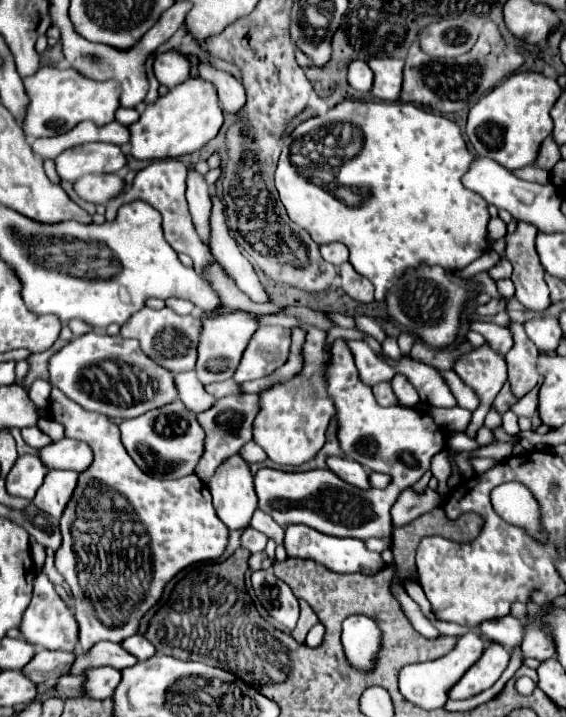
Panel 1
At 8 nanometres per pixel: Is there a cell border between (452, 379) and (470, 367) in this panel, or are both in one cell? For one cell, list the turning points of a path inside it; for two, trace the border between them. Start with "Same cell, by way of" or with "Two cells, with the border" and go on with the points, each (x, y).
Two cells, with the border (453, 370), (457, 372), (457, 375), (465, 382), (465, 385), (468, 385), (475, 391), (481, 400), (480, 407), (475, 412), (472, 412)

